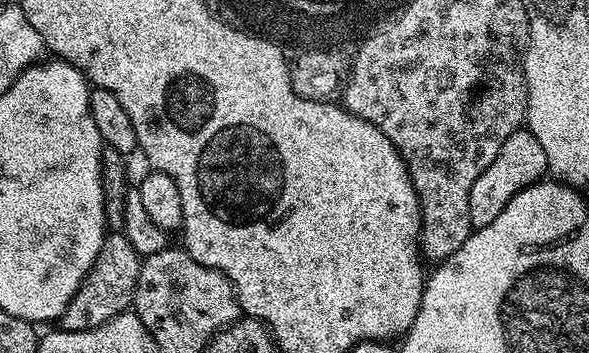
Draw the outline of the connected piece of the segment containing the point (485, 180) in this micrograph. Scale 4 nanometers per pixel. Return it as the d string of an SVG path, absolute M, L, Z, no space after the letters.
M522 127L513 134L509 134L509 138L505 138L505 143L501 146L497 158L493 158L493 162L489 162L489 166L485 166L485 170L481 170L481 178L477 178L477 182L473 182L473 190L469 198L469 218L472 229L487 228L489 222L493 222L497 218L497 214L501 214L505 210L505 206L511 202L514 196L519 196L521 190L534 186L547 175L545 150L541 146L541 142L537 142L537 138L532 132L527 131L526 127Z

